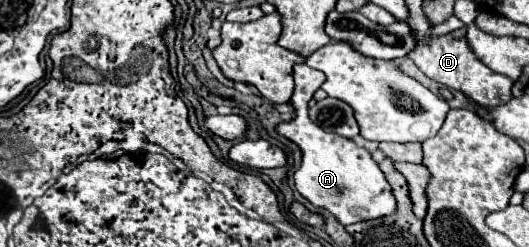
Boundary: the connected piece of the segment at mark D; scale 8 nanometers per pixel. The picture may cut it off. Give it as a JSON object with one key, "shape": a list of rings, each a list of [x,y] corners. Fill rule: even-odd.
{"shape":[[[448,36],[432,38],[430,44],[420,42],[420,46],[416,46],[414,52],[410,52],[408,56],[428,78],[436,80],[438,84],[442,84],[450,90],[460,90],[462,94],[476,100],[480,106],[498,106],[498,104],[506,104],[512,98],[512,94],[510,94],[512,80],[502,74],[492,72],[482,62],[478,62],[478,58],[474,58],[474,54],[470,54],[470,48],[466,46],[466,38],[462,38],[462,40],[454,40]]]}

